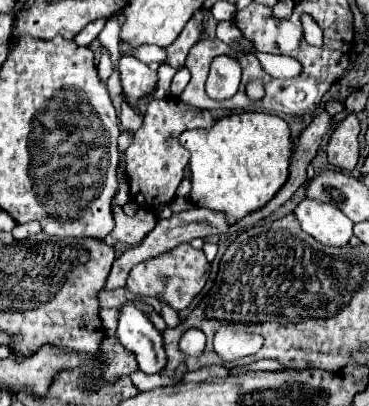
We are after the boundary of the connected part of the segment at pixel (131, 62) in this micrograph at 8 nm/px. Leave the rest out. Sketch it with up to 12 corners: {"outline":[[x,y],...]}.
{"outline":[[121,56],[125,100],[137,100],[157,90],[157,72],[131,56]]}

